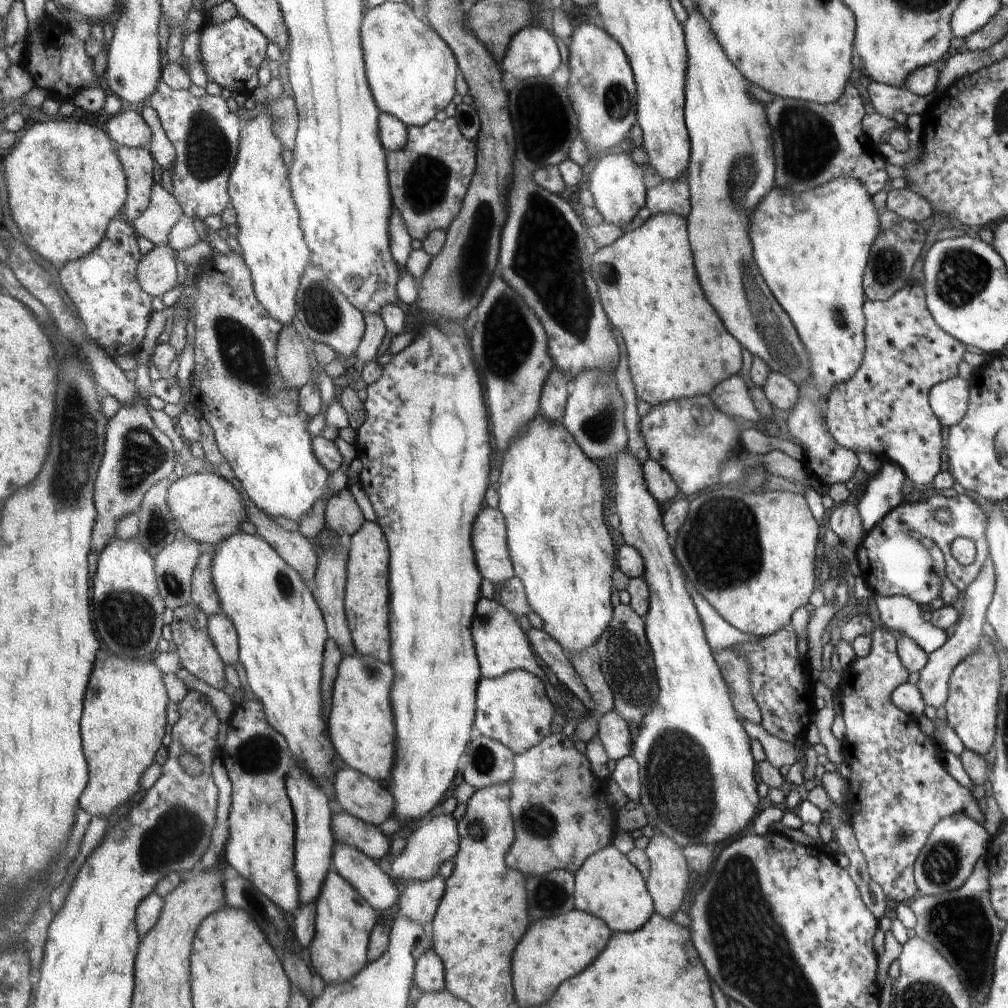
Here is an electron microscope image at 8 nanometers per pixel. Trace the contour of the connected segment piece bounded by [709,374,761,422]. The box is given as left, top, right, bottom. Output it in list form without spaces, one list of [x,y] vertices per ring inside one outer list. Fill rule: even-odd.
[[[740,374],[731,376],[724,382],[717,384],[709,396],[721,411],[728,413],[730,416],[745,418],[754,422],[761,418],[752,399],[750,399],[746,382]]]

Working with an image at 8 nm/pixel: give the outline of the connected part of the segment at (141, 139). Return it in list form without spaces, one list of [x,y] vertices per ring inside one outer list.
[[[125,106],[106,122],[106,134],[116,144],[125,147],[148,149],[151,141],[151,130],[140,112]]]

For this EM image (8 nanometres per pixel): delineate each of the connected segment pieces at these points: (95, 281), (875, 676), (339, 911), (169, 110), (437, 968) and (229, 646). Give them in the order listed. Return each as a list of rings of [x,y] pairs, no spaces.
[[[124,218],[114,219],[109,226],[106,235],[106,244],[94,252],[94,256],[85,256],[82,259],[73,260],[58,266],[59,278],[63,291],[72,299],[77,313],[86,325],[87,333],[96,340],[97,344],[106,351],[114,360],[124,354],[132,354],[143,343],[144,334],[150,321],[150,298],[137,281],[137,264],[143,257],[140,254],[137,241],[138,234],[130,221]]]
[[[875,628],[871,634],[871,649],[870,652],[864,656],[864,658],[854,659],[850,665],[846,666],[844,672],[839,676],[840,692],[842,692],[842,716],[844,718],[846,733],[842,740],[843,748],[842,753],[844,759],[850,766],[851,775],[847,782],[849,784],[848,790],[848,801],[849,809],[848,815],[851,822],[851,827],[857,840],[858,848],[862,851],[865,861],[867,862],[867,869],[869,875],[877,882],[884,891],[888,900],[896,900],[896,902],[908,902],[916,896],[916,877],[912,876],[912,866],[917,860],[917,856],[921,854],[921,850],[925,847],[925,844],[929,840],[929,834],[933,828],[937,826],[937,822],[940,819],[944,819],[947,816],[957,815],[958,813],[966,813],[971,816],[974,820],[983,824],[983,815],[978,808],[976,799],[971,795],[968,789],[956,782],[954,778],[942,766],[942,758],[944,752],[940,750],[940,742],[934,739],[930,735],[924,736],[916,724],[916,718],[912,718],[912,715],[908,716],[906,712],[900,710],[897,705],[893,703],[892,694],[900,686],[907,682],[908,671],[905,665],[902,664],[901,657],[897,655],[897,643],[898,640],[894,637],[894,634],[886,629]]]
[[[329,872],[324,889],[315,902],[315,935],[308,948],[312,966],[327,984],[348,982],[366,967],[368,938],[372,938],[370,932],[376,922],[374,909],[341,873]]]
[[[163,80],[148,104],[158,113],[168,140],[175,148],[172,194],[183,214],[191,219],[204,220],[212,214],[221,215],[230,204],[228,176],[238,154],[240,122],[224,102],[222,95],[197,98],[186,89],[173,89]]]
[[[432,948],[418,959],[417,970],[414,971],[414,982],[418,990],[426,994],[445,989],[444,965]]]
[[[224,611],[208,616],[209,636],[217,647],[221,659],[225,664],[231,664],[239,660],[240,639],[233,620],[225,615]]]

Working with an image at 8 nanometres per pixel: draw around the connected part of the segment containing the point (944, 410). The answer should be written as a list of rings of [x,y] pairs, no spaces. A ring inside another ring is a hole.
[[[954,377],[938,383],[929,392],[929,404],[943,425],[951,427],[960,422],[967,411],[969,401],[968,383]]]

